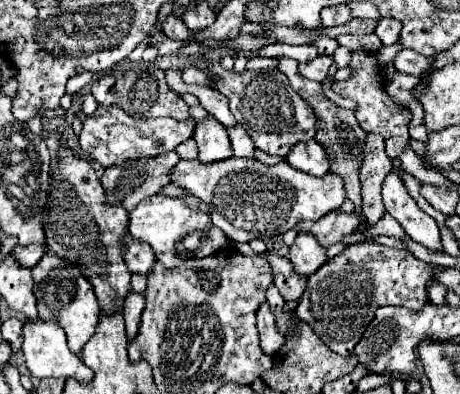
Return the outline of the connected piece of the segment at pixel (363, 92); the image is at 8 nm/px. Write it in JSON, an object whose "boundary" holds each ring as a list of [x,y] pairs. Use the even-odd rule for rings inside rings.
{"boundary":[[[353,51],[351,53],[351,63],[349,67],[353,69],[351,79],[347,81],[337,81],[333,83],[333,91],[343,95],[343,97],[351,97],[359,103],[357,119],[363,131],[371,131],[371,133],[379,133],[385,139],[387,145],[387,155],[391,159],[399,157],[401,151],[409,145],[409,123],[411,123],[411,111],[393,103],[393,99],[389,97],[389,93],[385,91],[385,77],[383,77],[383,67],[377,61],[377,55],[371,51]]]}

